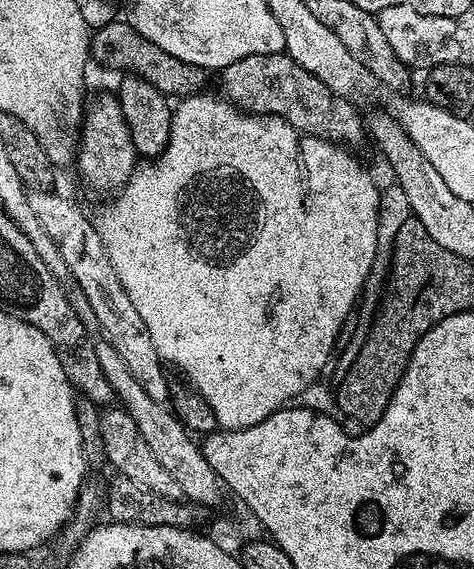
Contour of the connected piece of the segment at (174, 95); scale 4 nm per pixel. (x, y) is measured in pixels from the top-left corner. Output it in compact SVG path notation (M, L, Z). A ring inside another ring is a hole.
M114 20L106 26L96 27L91 34L91 58L101 66L110 66L113 70L138 74L143 80L155 84L159 92L163 92L170 99L180 100L190 98L193 94L200 94L211 78L210 71L199 64L187 64L187 60L175 60L171 52L163 52L159 44L151 44L147 36L141 36L131 28L131 24L124 20Z

